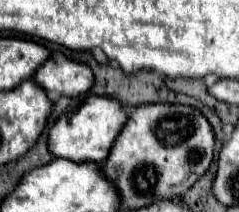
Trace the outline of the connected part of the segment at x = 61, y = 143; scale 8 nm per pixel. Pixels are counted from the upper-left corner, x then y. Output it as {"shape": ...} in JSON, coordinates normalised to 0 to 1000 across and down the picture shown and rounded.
{"shape":[[[372,453],[331,500],[280,519],[264,547],[230,566],[230,585],[197,623],[197,698],[222,745],[280,745],[297,764],[431,764],[448,717],[464,708],[498,613],[531,575],[523,519],[498,472],[431,462],[431,453]]]}

